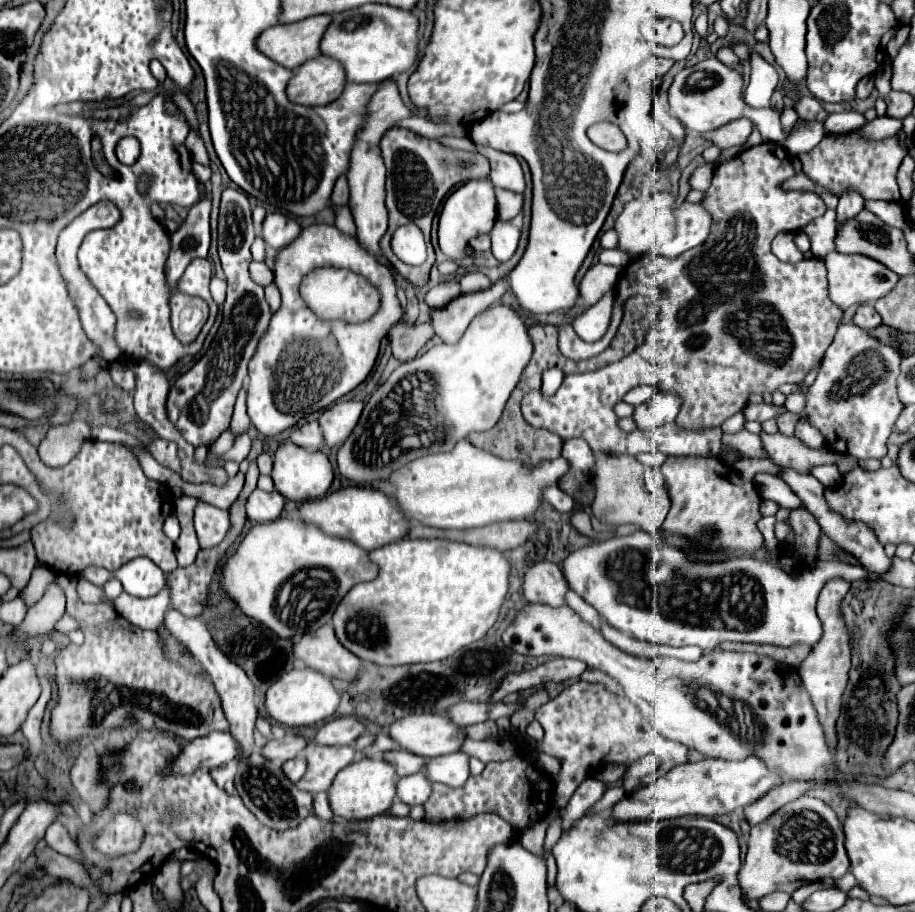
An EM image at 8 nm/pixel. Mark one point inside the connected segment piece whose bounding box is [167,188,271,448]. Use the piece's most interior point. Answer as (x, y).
(201, 415)

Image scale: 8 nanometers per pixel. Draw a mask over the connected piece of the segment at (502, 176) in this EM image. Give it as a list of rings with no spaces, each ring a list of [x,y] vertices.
[[[477,146],[477,150],[491,164],[491,180],[497,188],[505,188],[511,192],[525,192],[525,178],[519,160],[513,154],[505,154],[487,146]]]

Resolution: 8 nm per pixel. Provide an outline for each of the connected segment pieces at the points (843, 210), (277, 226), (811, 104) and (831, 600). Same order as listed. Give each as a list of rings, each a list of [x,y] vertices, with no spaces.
[[[857,190],[851,192],[843,192],[839,198],[839,206],[837,206],[837,222],[853,218],[859,210],[863,208],[863,196]]]
[[[267,214],[265,222],[263,222],[261,238],[273,250],[283,250],[299,236],[299,232],[301,232],[301,228],[295,220],[287,218],[283,214]]]
[[[804,95],[794,108],[799,118],[808,121],[824,122],[830,115],[822,108],[820,101],[810,95]]]
[[[831,580],[823,586],[821,594],[817,601],[817,616],[823,624],[823,636],[819,638],[819,642],[813,646],[811,654],[801,662],[799,666],[799,676],[803,680],[803,686],[807,688],[813,708],[817,712],[817,718],[823,726],[825,732],[825,740],[827,746],[831,750],[831,754],[837,754],[837,732],[835,732],[835,724],[837,718],[841,714],[841,698],[843,692],[847,688],[847,678],[849,678],[849,668],[851,668],[851,646],[849,646],[849,630],[847,624],[843,620],[843,612],[841,612],[841,604],[845,594],[849,592],[849,582],[845,580]]]

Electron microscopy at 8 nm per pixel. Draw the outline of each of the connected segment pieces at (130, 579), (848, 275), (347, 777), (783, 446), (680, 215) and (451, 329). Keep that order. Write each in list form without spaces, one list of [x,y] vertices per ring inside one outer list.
[[[135,558],[123,564],[123,568],[119,568],[119,572],[115,572],[113,576],[121,580],[127,594],[137,598],[151,598],[159,594],[165,584],[163,570],[157,564],[151,564],[151,560],[147,558]]]
[[[831,252],[825,256],[825,264],[829,270],[829,296],[841,308],[849,308],[853,304],[865,304],[865,302],[873,304],[875,300],[885,296],[899,280],[895,272],[891,272],[881,262],[871,260],[867,256],[847,256],[847,254]]]
[[[361,758],[355,764],[349,764],[335,784],[329,788],[329,804],[337,818],[345,820],[365,820],[379,814],[387,814],[397,794],[397,770],[383,758]]]
[[[761,431],[761,438],[771,454],[771,460],[779,462],[781,466],[795,468],[797,472],[803,470],[805,474],[809,474],[809,470],[815,464],[835,464],[841,458],[841,454],[833,450],[813,450],[799,438],[789,438],[783,434],[771,436],[763,431]]]
[[[683,202],[675,206],[675,222],[677,222],[677,234],[671,242],[667,242],[665,248],[661,248],[661,256],[675,258],[695,246],[701,246],[711,230],[713,218],[705,210],[701,202]]]
[[[495,284],[489,290],[473,292],[473,294],[461,294],[455,300],[451,300],[445,308],[431,310],[431,322],[435,328],[435,334],[443,342],[455,342],[463,336],[471,320],[481,314],[485,308],[489,308],[495,302]]]

